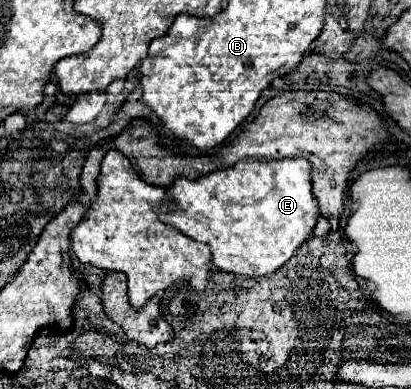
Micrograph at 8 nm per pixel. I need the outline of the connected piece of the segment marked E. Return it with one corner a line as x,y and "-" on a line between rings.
298,157
298,159
244,159
244,161
238,161
234,167
228,167
228,169
220,169
220,171
214,171
214,173
208,173
200,179
186,179
186,177
178,177
172,187
168,187
168,201
172,201
176,205
176,209
172,211
166,211
166,213
160,213
158,217
176,227
180,233
184,233
186,237
194,239
194,241
200,241
200,243
206,243
212,251
212,263
214,267
218,267
220,271
226,271
226,273
236,273
236,275
246,275
246,277
258,277
258,275
268,275
268,273
274,273
278,267
282,267
294,253
296,249
312,237
312,229
316,225
316,219
318,219
318,205
314,203
314,195
312,195
312,183
310,183
310,163
304,159
304,157

